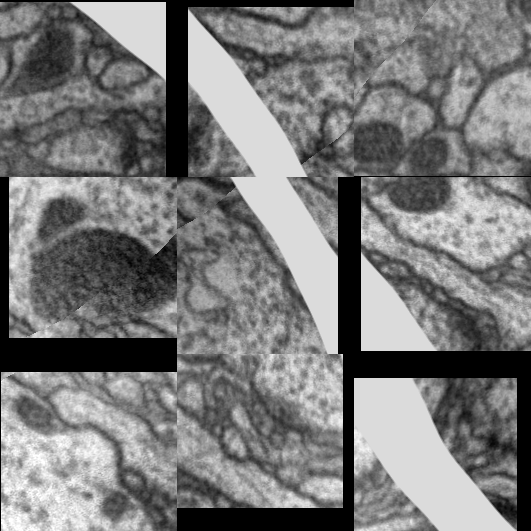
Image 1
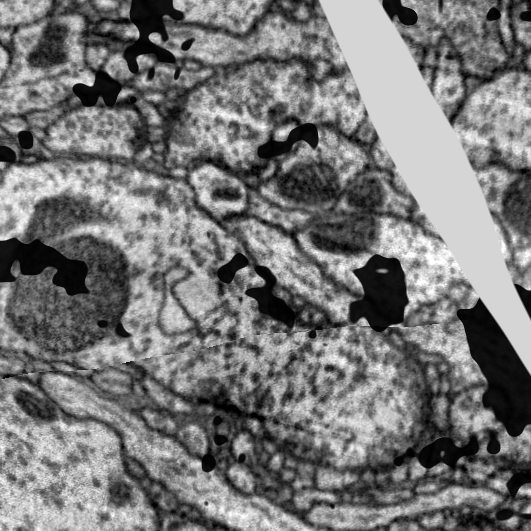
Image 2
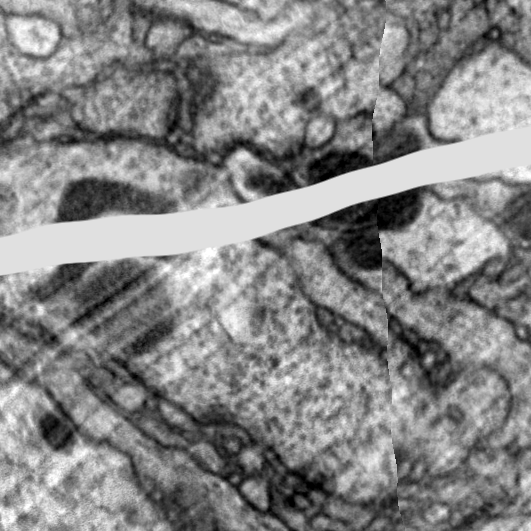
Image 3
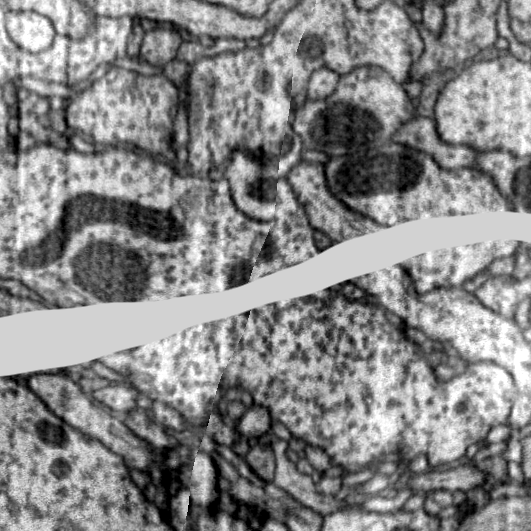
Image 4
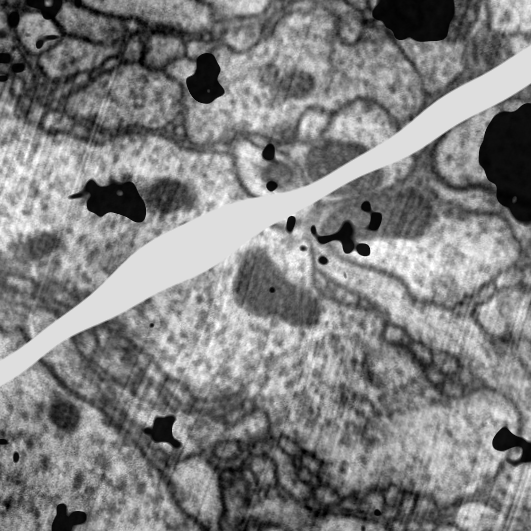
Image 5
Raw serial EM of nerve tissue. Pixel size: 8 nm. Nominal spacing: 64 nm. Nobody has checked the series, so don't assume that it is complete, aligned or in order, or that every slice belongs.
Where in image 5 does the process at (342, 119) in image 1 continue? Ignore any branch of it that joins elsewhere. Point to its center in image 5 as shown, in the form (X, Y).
(313, 123)

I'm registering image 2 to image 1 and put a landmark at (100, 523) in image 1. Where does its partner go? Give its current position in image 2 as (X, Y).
(106, 510)

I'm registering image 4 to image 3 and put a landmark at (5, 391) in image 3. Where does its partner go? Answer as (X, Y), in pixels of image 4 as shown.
(0, 399)

